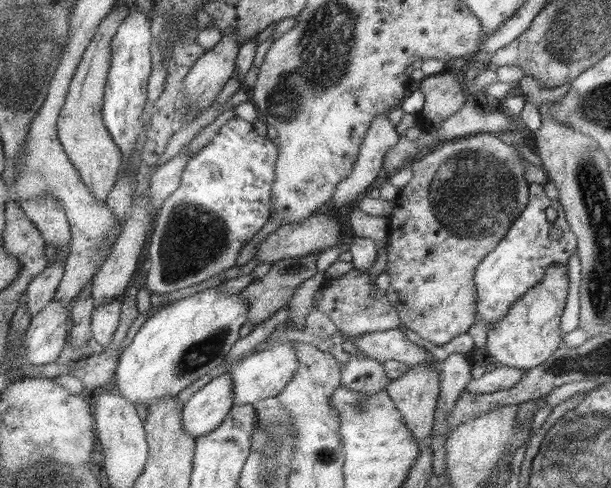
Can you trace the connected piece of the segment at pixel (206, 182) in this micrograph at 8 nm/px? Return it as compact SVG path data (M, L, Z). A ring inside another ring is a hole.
M234 116L222 125L211 142L191 156L180 177L178 188L167 196L154 215L145 248L146 286L153 294L167 294L203 282L231 267L241 248L269 220L269 196L274 180L278 148L259 138L253 125Z

